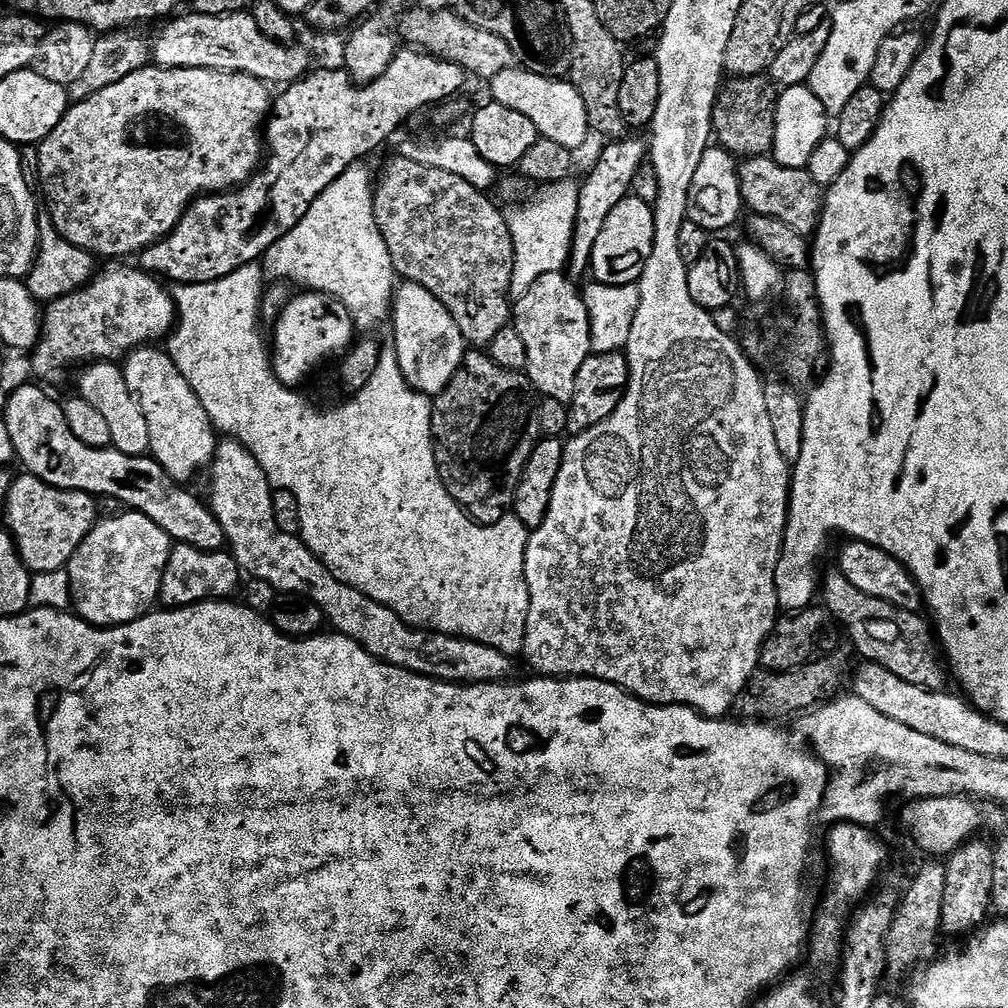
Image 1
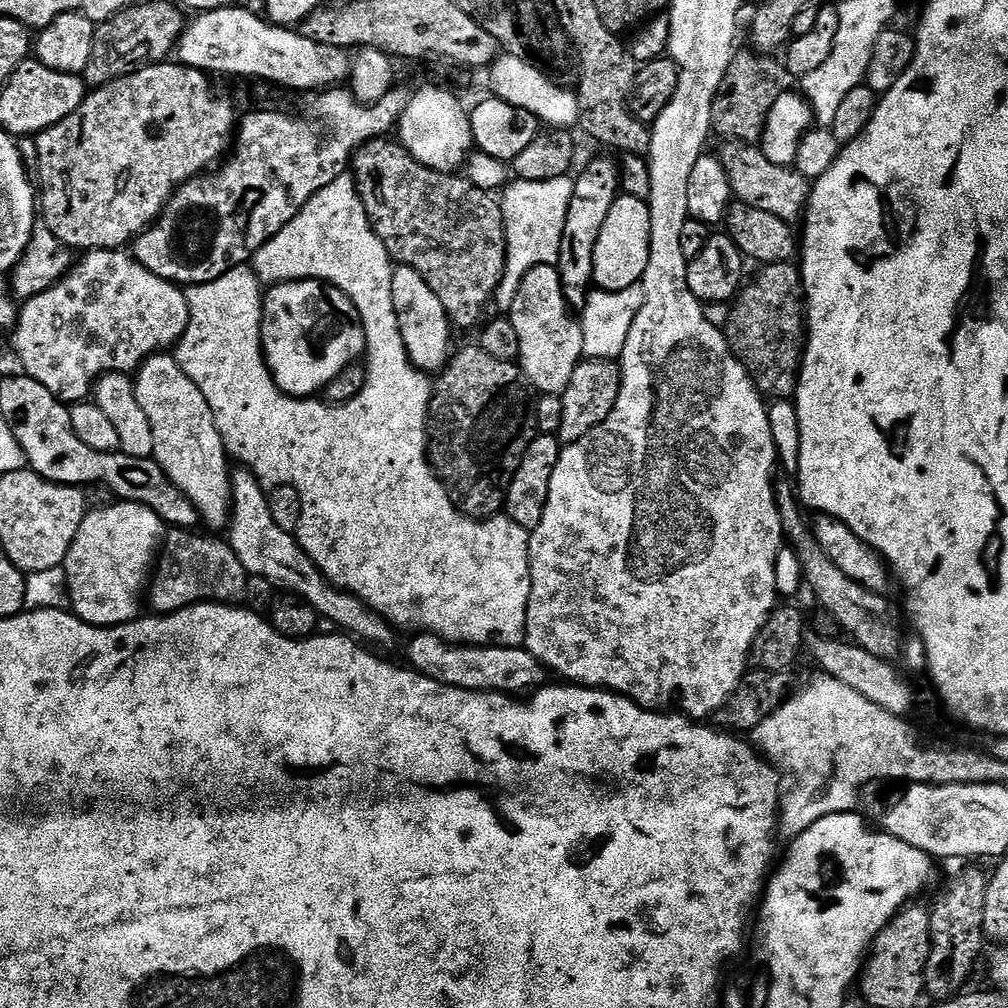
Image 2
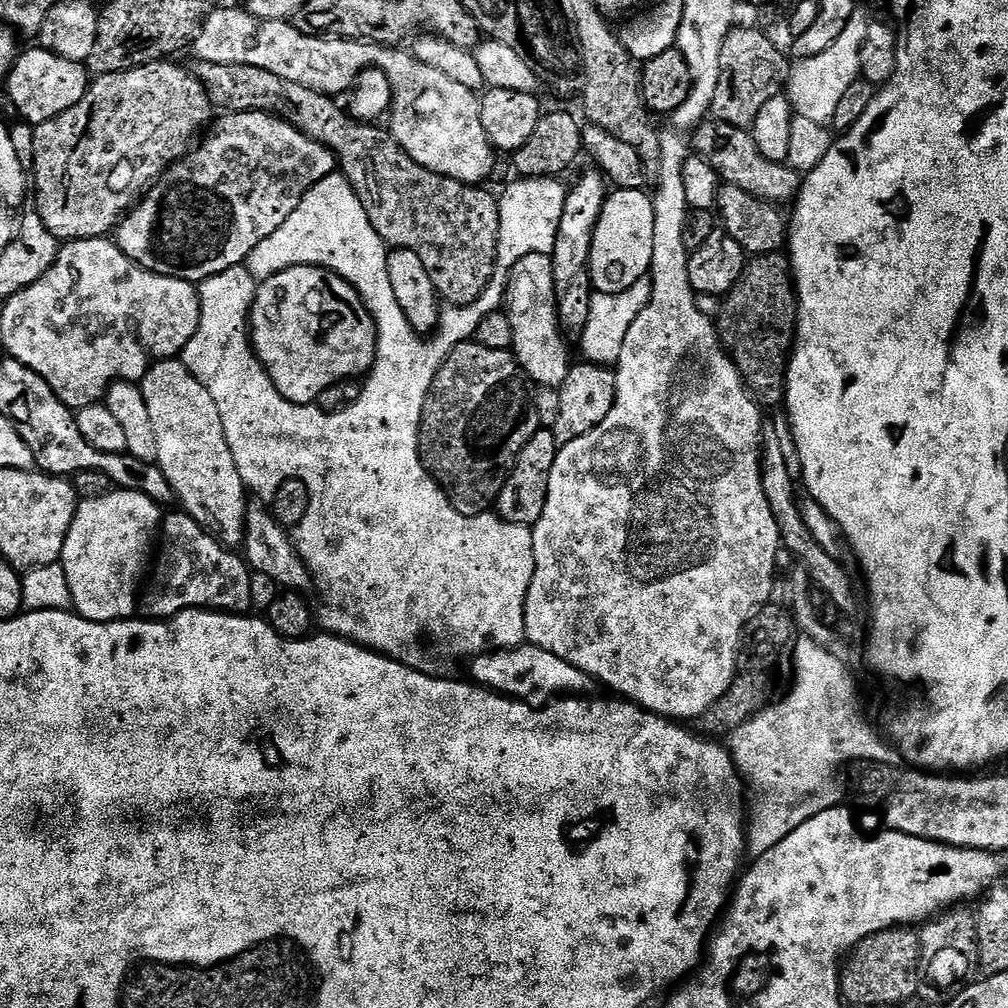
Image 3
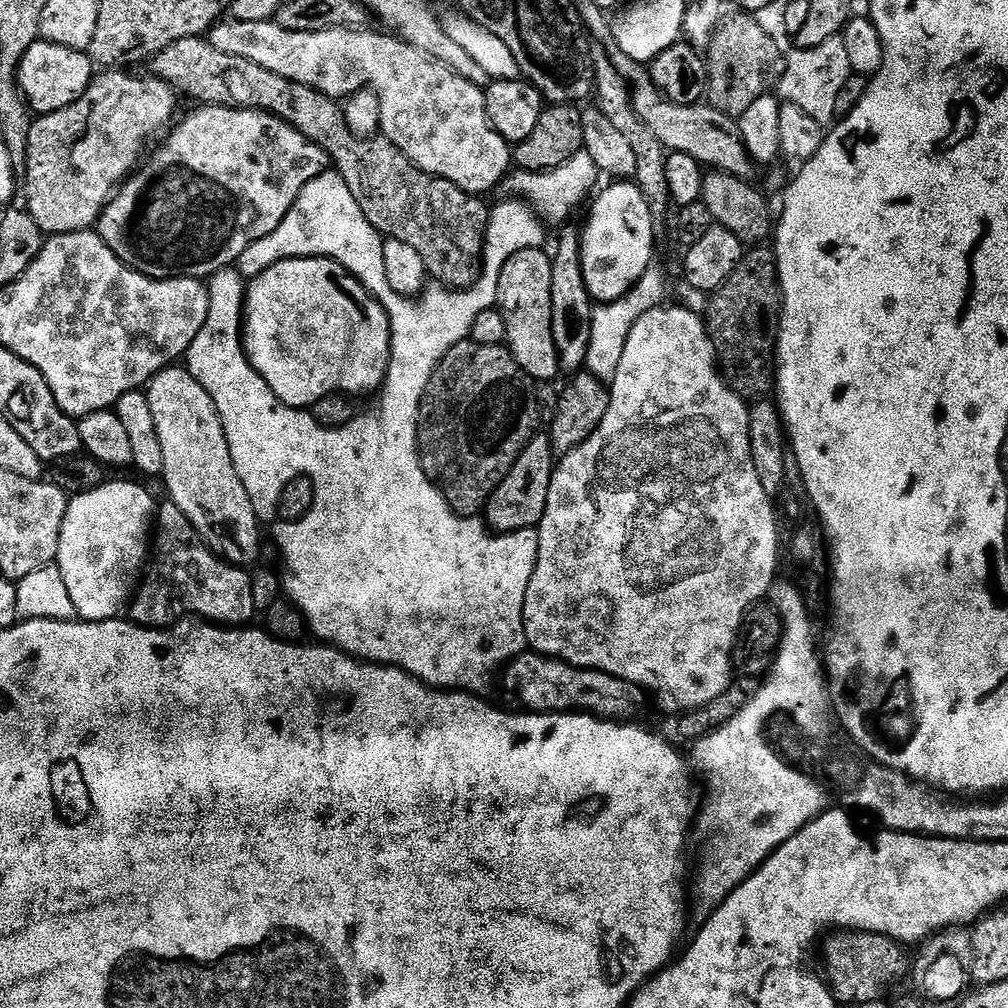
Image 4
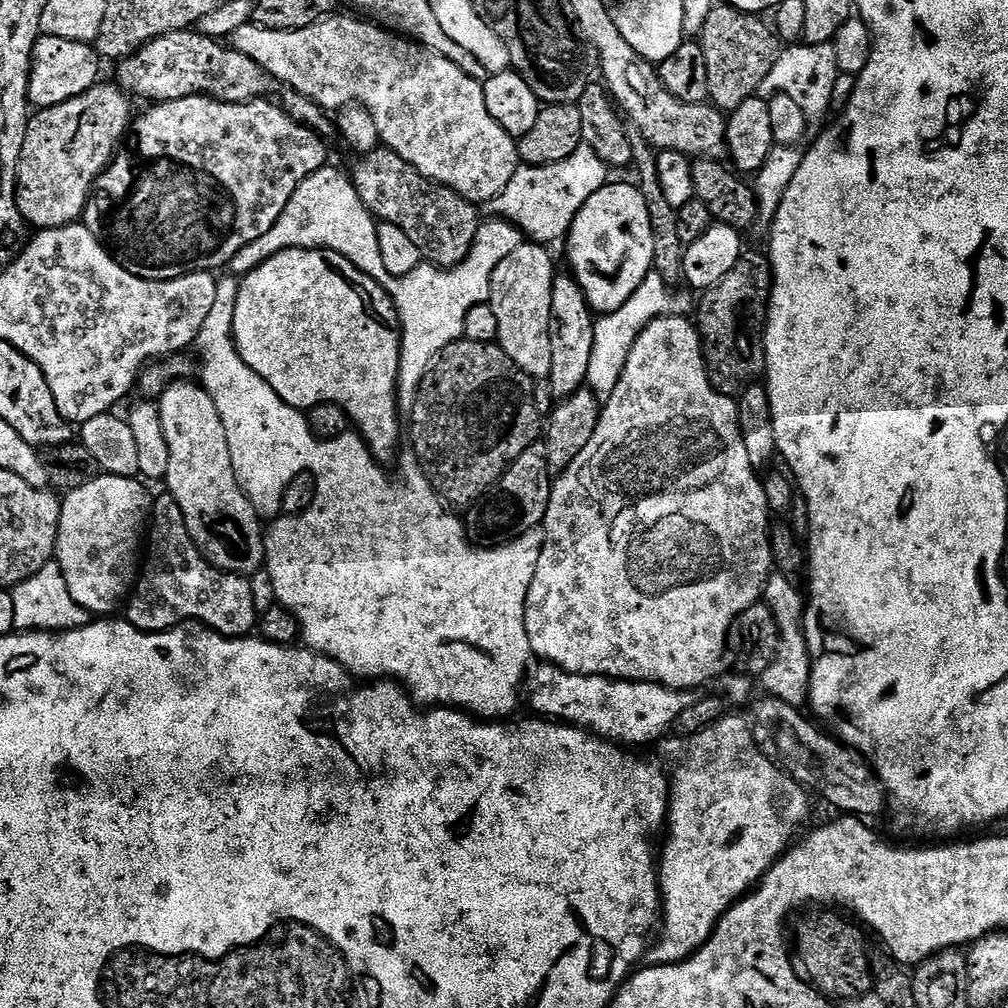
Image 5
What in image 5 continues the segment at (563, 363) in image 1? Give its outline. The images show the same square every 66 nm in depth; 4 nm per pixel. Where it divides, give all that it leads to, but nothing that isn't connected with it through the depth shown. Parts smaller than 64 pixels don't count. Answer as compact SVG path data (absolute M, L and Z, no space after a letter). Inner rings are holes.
M521 242L518 250L506 254L492 272L490 298L498 318L496 340L500 349L520 370L536 380L546 380L550 374L550 306L552 284L558 269L552 265L547 247L535 242Z

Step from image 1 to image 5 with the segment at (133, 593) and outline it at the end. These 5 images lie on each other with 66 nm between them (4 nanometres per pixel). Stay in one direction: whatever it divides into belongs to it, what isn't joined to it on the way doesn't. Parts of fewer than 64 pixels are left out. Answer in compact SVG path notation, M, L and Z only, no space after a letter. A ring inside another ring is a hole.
M95 476L86 486L78 490L67 490L59 501L60 525L56 539L55 563L59 564L70 586L70 598L78 602L90 614L112 614L116 607L131 593L138 579L138 565L142 560L142 541L146 536L146 525L150 520L153 497L148 497L145 485L131 476Z

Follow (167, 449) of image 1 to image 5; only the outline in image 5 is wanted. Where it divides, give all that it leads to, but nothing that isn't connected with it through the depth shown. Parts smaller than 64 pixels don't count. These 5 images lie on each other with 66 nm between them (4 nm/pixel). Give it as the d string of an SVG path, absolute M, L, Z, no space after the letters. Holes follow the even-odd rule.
M177 382L170 384L158 398L162 414L162 431L166 434L166 446L170 446L170 470L166 477L167 491L182 506L182 514L186 518L186 526L203 554L215 568L223 572L235 572L238 576L249 577L265 567L264 537L262 518L250 506L242 486L238 486L238 478L234 474L234 466L230 462L230 442L226 438L226 426L222 426L222 418L218 414L218 406L214 406L214 398L199 383Z

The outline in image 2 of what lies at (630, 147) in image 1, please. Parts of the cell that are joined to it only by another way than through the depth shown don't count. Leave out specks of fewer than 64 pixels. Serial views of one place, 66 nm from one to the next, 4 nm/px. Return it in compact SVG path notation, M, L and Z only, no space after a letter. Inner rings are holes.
M608 158L594 159L579 176L575 177L574 194L571 195L570 209L567 210L566 225L563 226L562 245L559 246L559 258L556 264L559 280L562 282L563 296L568 307L581 310L585 306L592 288L594 246L598 234L605 225L606 217L617 197L620 195L620 168Z

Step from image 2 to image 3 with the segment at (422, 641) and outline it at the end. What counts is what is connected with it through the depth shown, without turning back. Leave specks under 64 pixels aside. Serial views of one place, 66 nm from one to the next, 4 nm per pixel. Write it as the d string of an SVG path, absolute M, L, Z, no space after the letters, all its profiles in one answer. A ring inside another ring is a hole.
M527 642L519 644L517 648L489 650L483 656L475 657L471 664L471 679L479 687L519 700L521 704L543 706L557 698L580 698L591 693L588 691L594 687L592 677L585 672L562 662L562 658L556 654Z

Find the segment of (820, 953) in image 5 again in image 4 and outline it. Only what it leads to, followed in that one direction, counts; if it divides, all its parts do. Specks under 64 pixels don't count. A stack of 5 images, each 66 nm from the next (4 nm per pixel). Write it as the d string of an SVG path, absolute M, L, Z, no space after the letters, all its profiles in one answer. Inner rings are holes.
M836 930L825 937L823 944L824 978L835 1000L842 1006L863 1006L866 1002L880 1000L886 986L903 977L905 979L911 971L912 964L910 956L908 960L907 949L889 936L877 932Z

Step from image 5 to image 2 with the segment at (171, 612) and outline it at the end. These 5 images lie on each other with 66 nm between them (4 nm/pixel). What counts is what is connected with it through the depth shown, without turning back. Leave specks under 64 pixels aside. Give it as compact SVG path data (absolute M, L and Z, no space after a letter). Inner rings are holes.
M172 528L165 535L150 583L146 588L151 611L167 614L188 608L192 604L231 604L244 600L248 571L238 562L231 544L212 536L199 536L199 531Z

